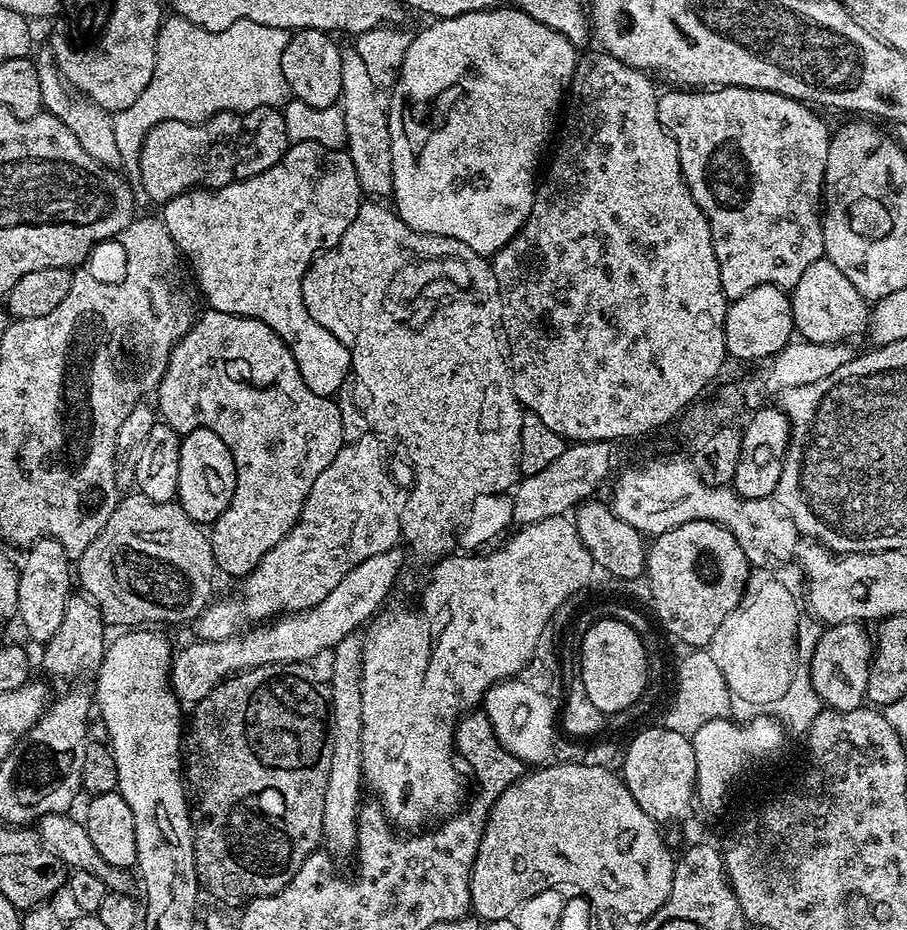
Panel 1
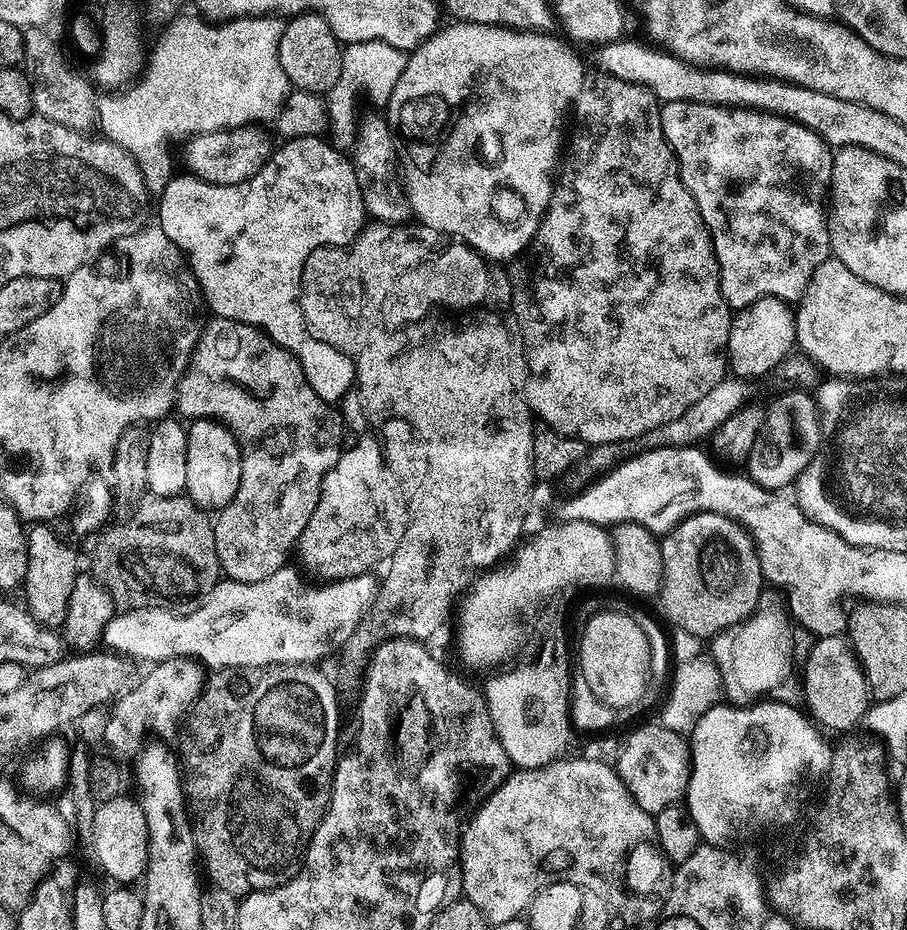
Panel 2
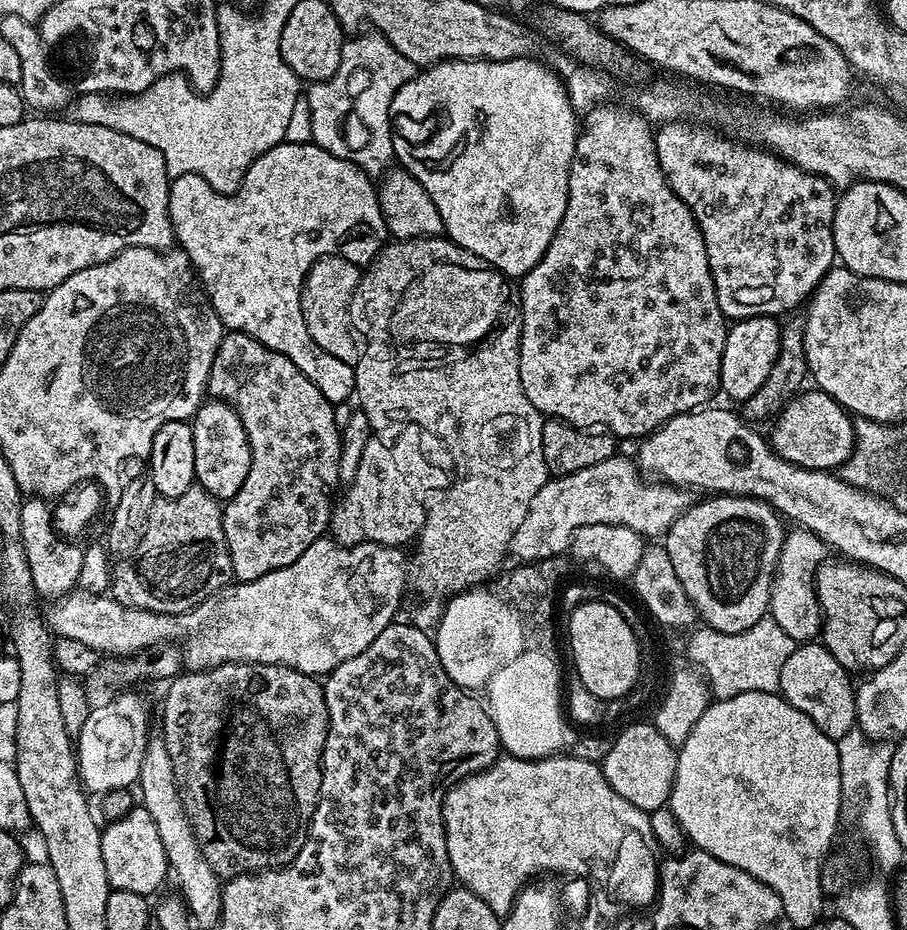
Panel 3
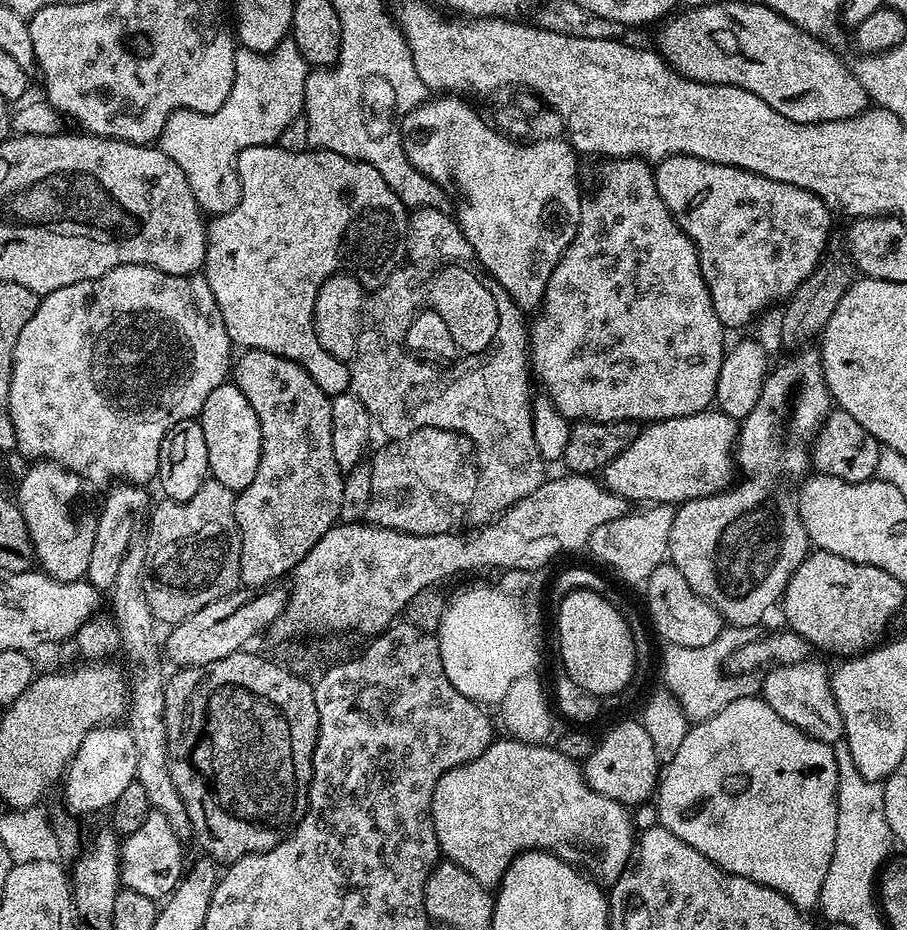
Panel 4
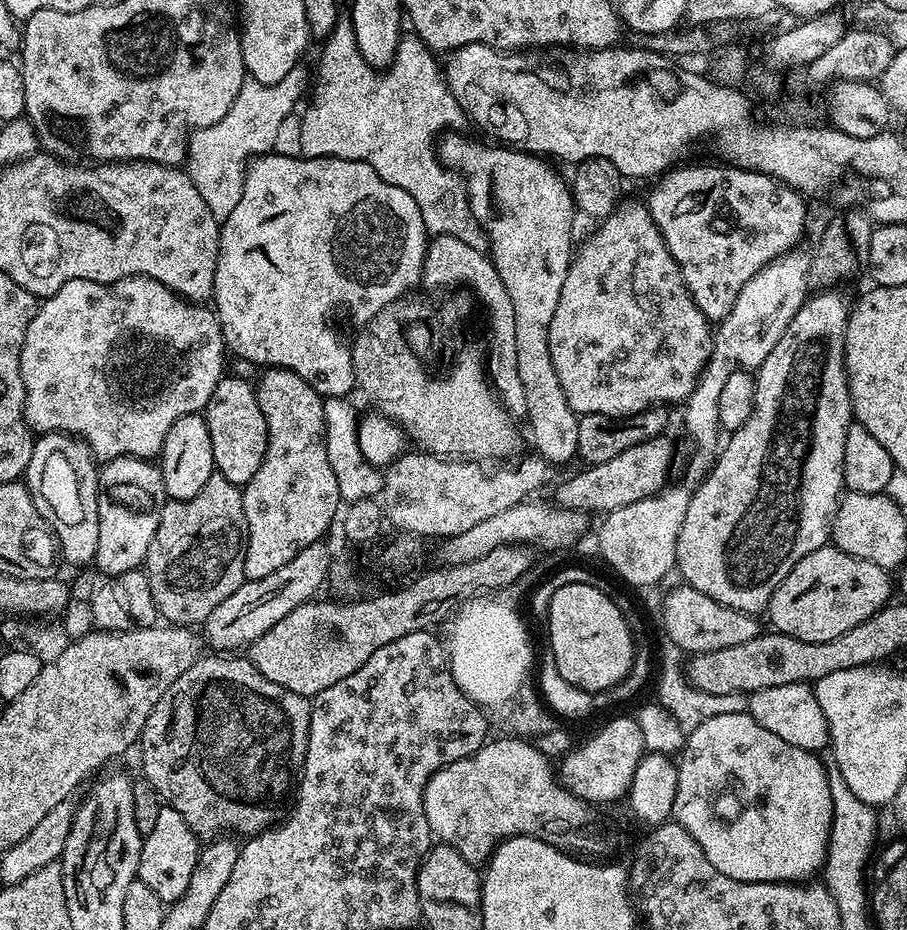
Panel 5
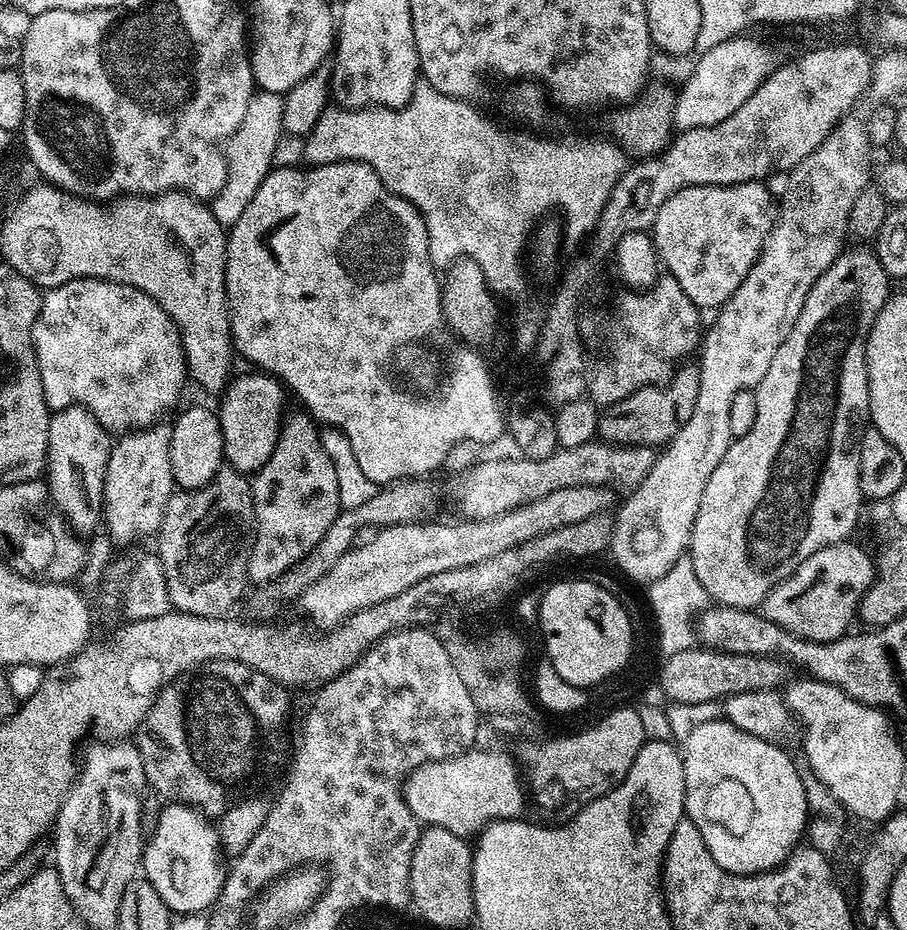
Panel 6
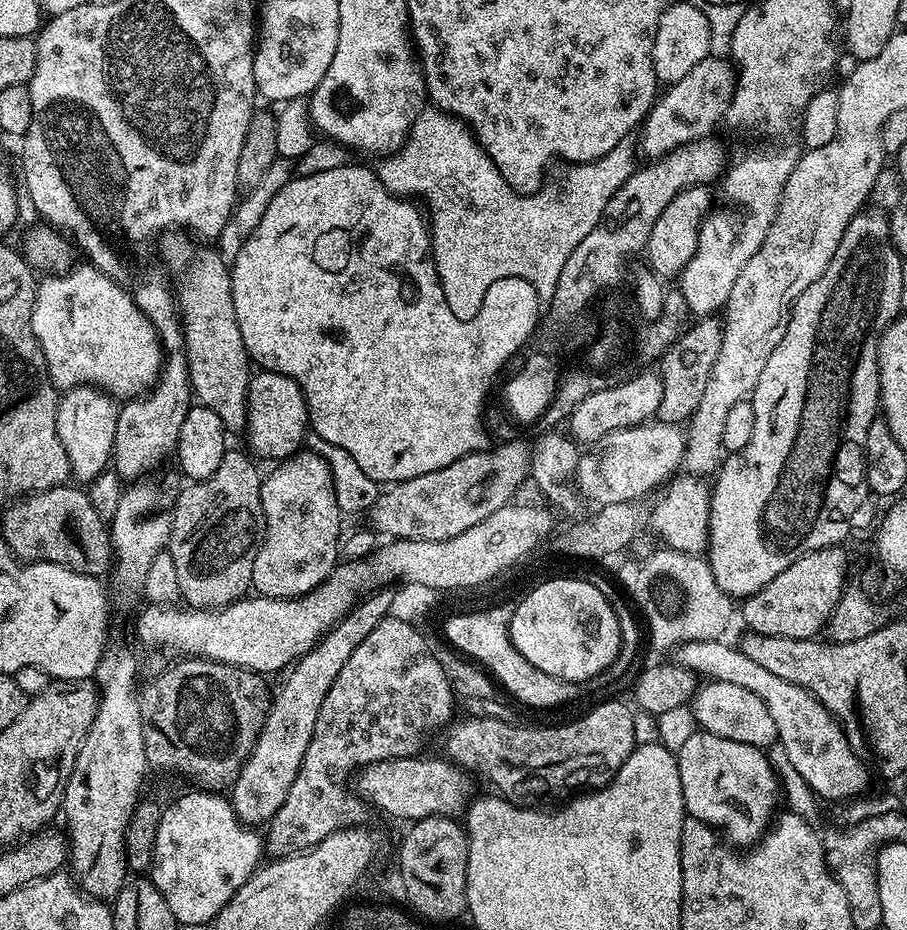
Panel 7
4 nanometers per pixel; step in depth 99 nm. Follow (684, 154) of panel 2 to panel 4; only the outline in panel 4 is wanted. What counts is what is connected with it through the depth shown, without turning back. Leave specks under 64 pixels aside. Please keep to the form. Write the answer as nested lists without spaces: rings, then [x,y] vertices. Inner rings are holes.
[[[667,156],[655,165],[654,171],[658,194],[666,202],[668,213],[694,242],[714,314],[718,314],[725,329],[750,323],[763,308],[771,306],[772,300],[787,301],[793,290],[816,269],[816,263],[824,259],[834,213],[810,190],[729,164],[706,162],[697,156]]]

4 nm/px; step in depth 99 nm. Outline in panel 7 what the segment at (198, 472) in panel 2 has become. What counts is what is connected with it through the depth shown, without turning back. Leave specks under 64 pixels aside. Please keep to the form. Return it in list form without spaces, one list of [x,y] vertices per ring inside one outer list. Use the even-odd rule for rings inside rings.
[[[257,371],[248,381],[248,423],[246,425],[247,447],[261,461],[279,462],[301,451],[304,431],[309,431],[308,407],[298,382],[277,372]]]

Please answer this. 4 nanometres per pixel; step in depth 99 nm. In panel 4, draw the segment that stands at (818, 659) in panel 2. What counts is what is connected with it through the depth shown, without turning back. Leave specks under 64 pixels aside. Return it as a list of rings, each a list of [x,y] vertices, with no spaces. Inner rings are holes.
[[[815,658],[773,667],[762,676],[762,699],[786,722],[801,728],[823,744],[835,744],[844,735],[842,714],[832,693],[832,677]]]

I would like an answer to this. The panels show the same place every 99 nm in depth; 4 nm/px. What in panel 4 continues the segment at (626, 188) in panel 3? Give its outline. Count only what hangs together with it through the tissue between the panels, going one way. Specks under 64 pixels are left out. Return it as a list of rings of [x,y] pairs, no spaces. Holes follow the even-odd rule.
[[[612,158],[600,172],[600,189],[592,200],[585,199],[580,205],[578,230],[562,258],[546,282],[544,296],[539,308],[535,309],[530,320],[530,372],[540,379],[543,395],[554,402],[554,406],[570,422],[593,420],[599,424],[616,424],[619,420],[633,422],[659,422],[670,418],[682,418],[690,414],[707,412],[713,407],[718,386],[718,374],[726,351],[724,324],[714,314],[714,306],[706,282],[702,278],[700,259],[694,242],[676,224],[676,219],[668,213],[666,202],[658,194],[656,173],[649,161],[639,158]]]

